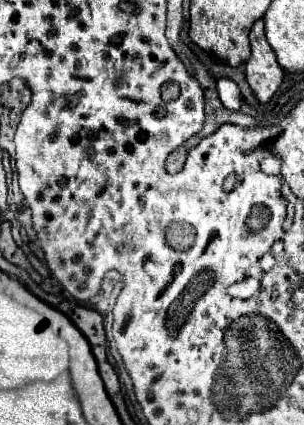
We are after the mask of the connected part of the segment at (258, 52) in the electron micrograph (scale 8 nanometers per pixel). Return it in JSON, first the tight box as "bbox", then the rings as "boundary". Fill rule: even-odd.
{"bbox":[246,19,284,103],"boundary":[[[262,19],[254,23],[254,27],[250,31],[250,43],[252,43],[252,55],[246,61],[246,79],[248,79],[254,95],[258,97],[258,101],[266,103],[280,87],[284,69],[280,69],[280,65],[276,65],[276,55],[266,41]]]}

